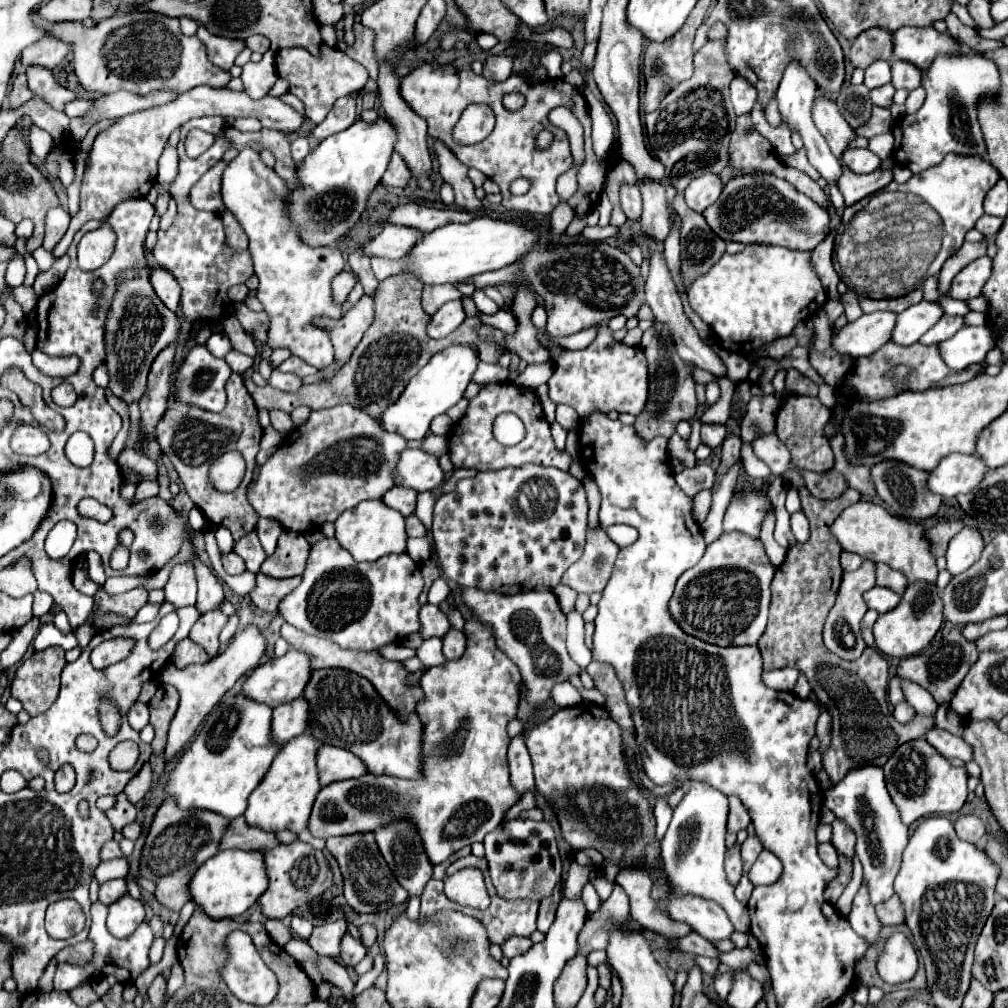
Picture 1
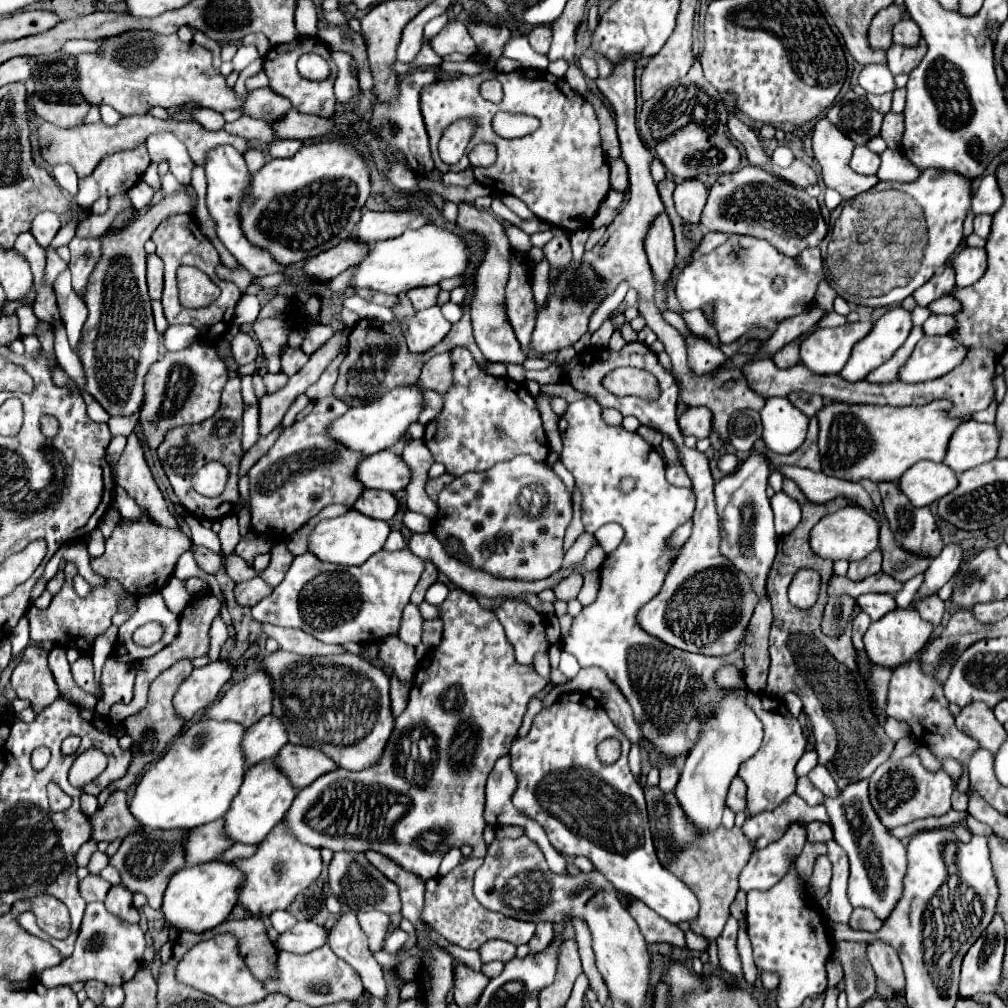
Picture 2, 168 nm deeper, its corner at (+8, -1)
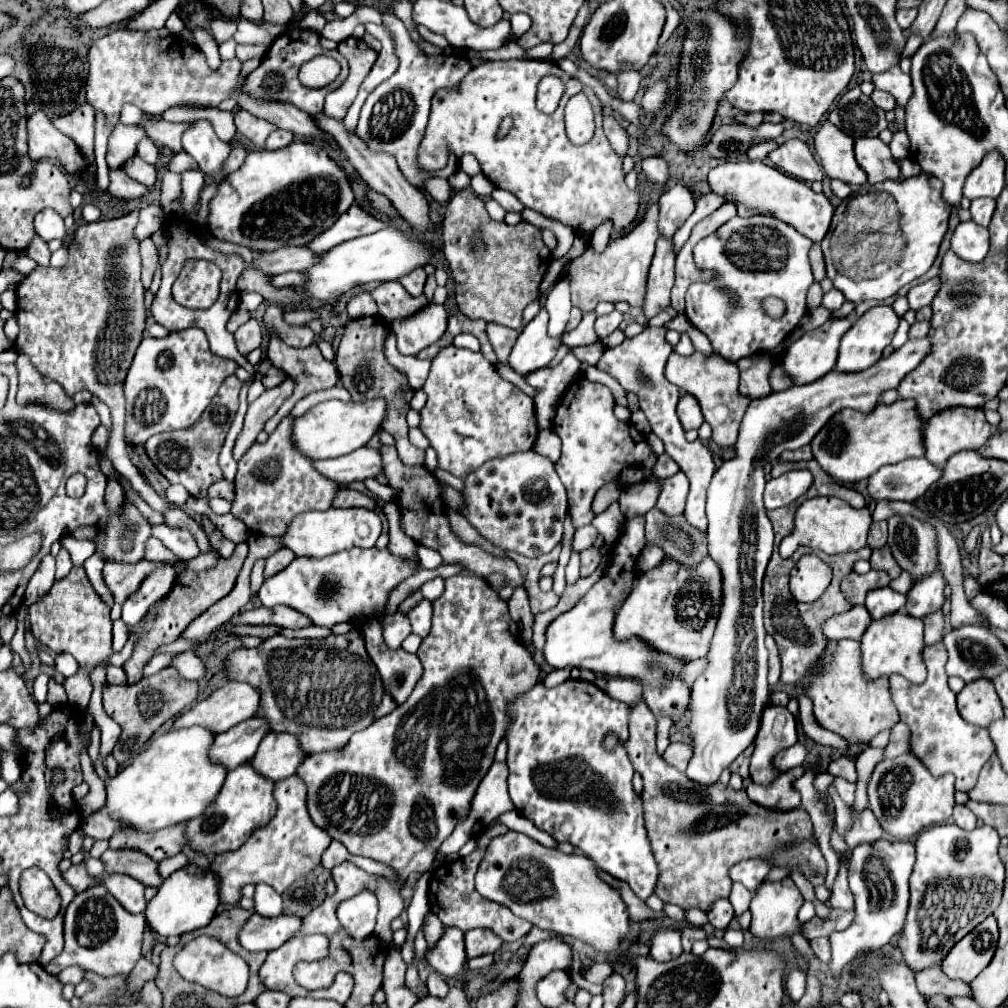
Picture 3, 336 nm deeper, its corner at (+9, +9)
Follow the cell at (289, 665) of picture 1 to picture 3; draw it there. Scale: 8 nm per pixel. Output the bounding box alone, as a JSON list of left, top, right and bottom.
[173,681,259,733]

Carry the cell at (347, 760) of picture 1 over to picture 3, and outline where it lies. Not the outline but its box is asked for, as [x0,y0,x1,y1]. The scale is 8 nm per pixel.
[249,733,307,781]

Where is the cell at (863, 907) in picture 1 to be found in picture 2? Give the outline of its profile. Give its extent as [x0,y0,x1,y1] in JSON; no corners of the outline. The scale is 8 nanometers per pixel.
[868,941,904,999]

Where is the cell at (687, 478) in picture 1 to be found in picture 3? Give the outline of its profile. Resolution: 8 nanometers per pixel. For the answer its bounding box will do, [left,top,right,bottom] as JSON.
[655,453,679,477]

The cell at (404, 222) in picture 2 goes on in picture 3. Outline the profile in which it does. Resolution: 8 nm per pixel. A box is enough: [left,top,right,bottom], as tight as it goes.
[307,205,387,253]

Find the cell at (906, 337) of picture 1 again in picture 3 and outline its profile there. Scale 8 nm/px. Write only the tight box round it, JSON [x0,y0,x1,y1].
[837,305,901,373]

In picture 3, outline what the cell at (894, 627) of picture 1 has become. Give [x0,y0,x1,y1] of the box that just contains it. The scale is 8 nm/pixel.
[861,611,925,683]

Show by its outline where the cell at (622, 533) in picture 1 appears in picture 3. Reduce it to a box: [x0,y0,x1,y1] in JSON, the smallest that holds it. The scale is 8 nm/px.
[593,503,623,543]

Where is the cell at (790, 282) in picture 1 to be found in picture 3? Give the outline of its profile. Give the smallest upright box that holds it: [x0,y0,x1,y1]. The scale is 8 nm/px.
[685,215,813,359]

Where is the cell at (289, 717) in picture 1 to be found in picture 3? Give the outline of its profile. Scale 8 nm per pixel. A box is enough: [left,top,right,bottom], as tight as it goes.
[209,717,269,769]

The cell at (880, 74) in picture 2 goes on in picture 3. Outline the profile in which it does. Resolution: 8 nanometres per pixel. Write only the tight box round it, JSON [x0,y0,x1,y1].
[871,65,913,107]

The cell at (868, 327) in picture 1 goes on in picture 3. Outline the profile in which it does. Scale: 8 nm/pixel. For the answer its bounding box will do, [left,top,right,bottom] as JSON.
[781,319,851,385]

